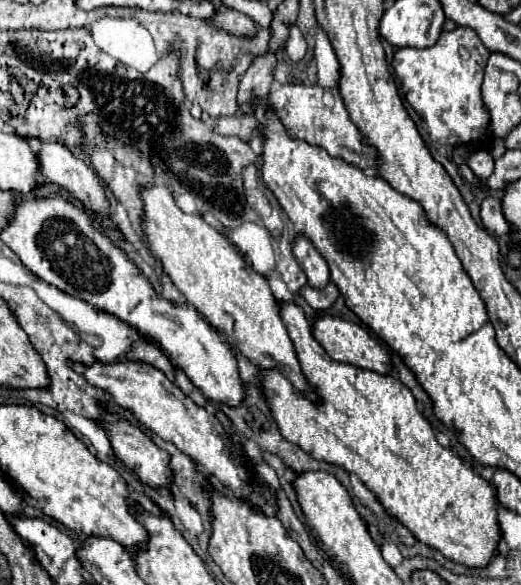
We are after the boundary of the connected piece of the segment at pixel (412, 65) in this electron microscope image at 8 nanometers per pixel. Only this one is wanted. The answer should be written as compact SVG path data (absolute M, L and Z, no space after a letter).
M469 27L443 31L431 47L405 47L395 53L393 69L401 81L401 91L407 103L427 121L435 149L443 145L479 145L485 151L491 149L491 115L481 99L483 63L487 59L489 49Z

